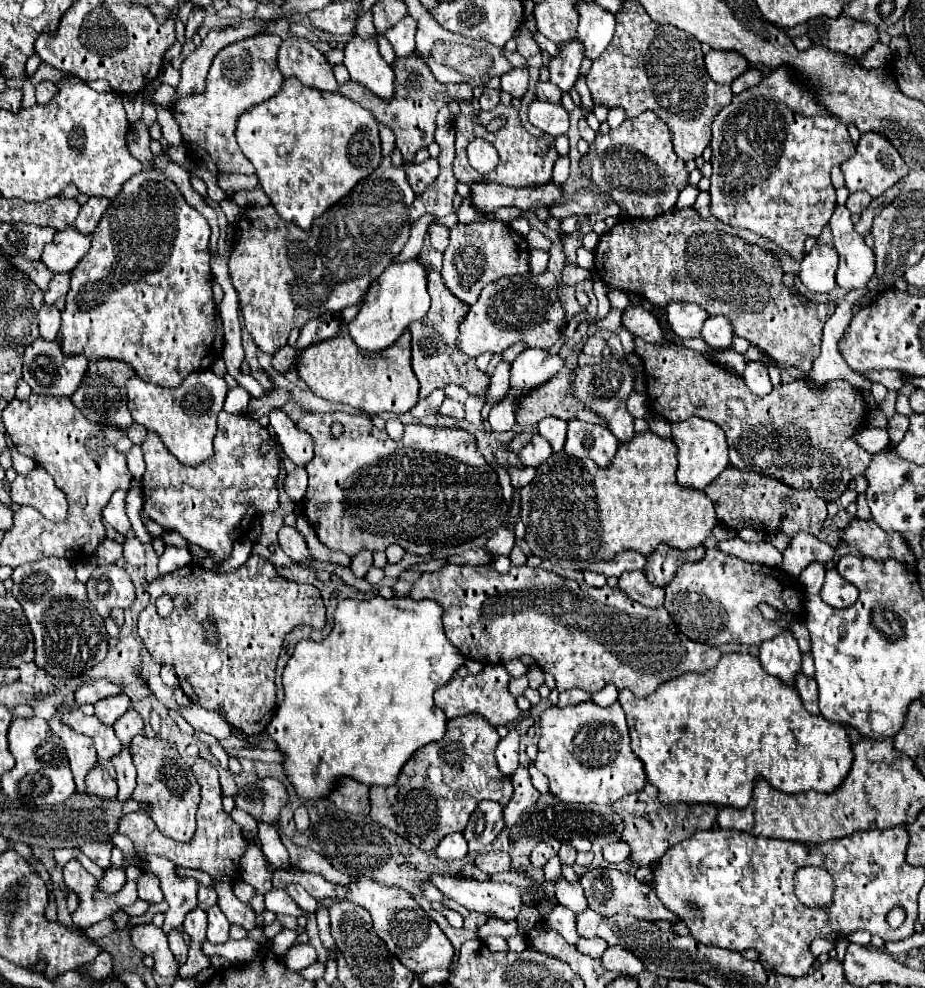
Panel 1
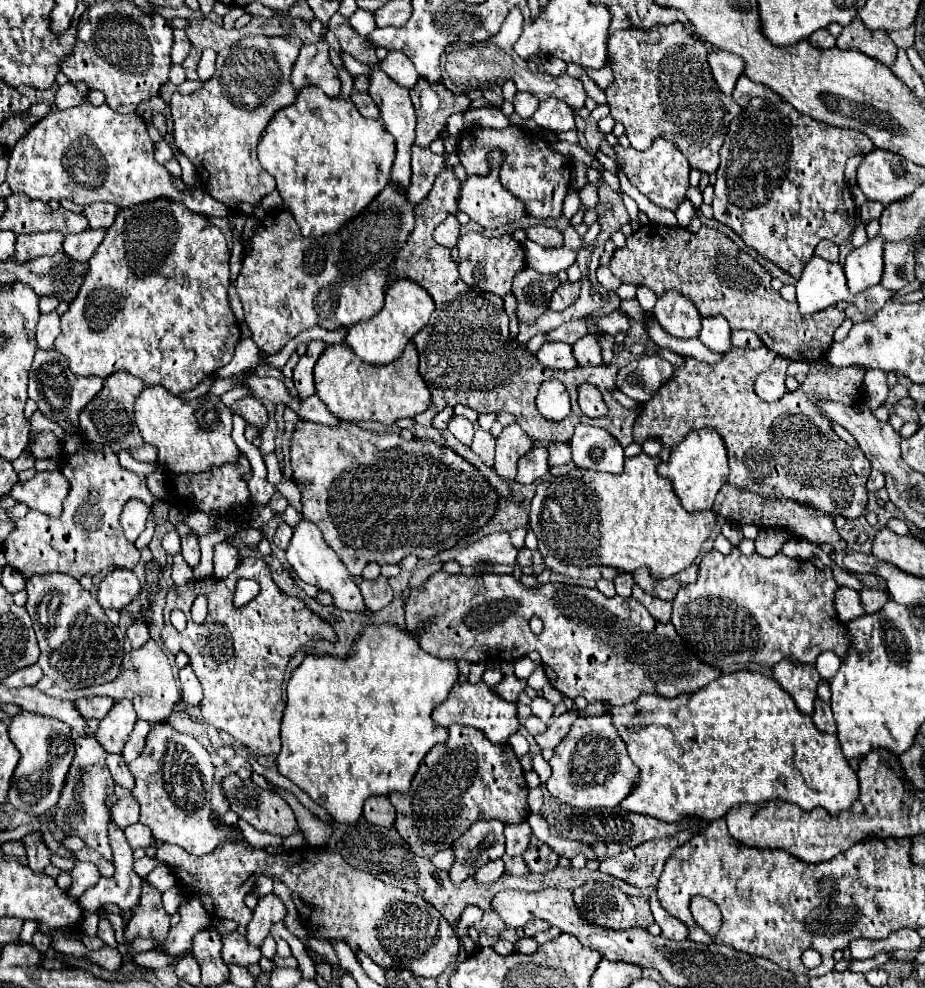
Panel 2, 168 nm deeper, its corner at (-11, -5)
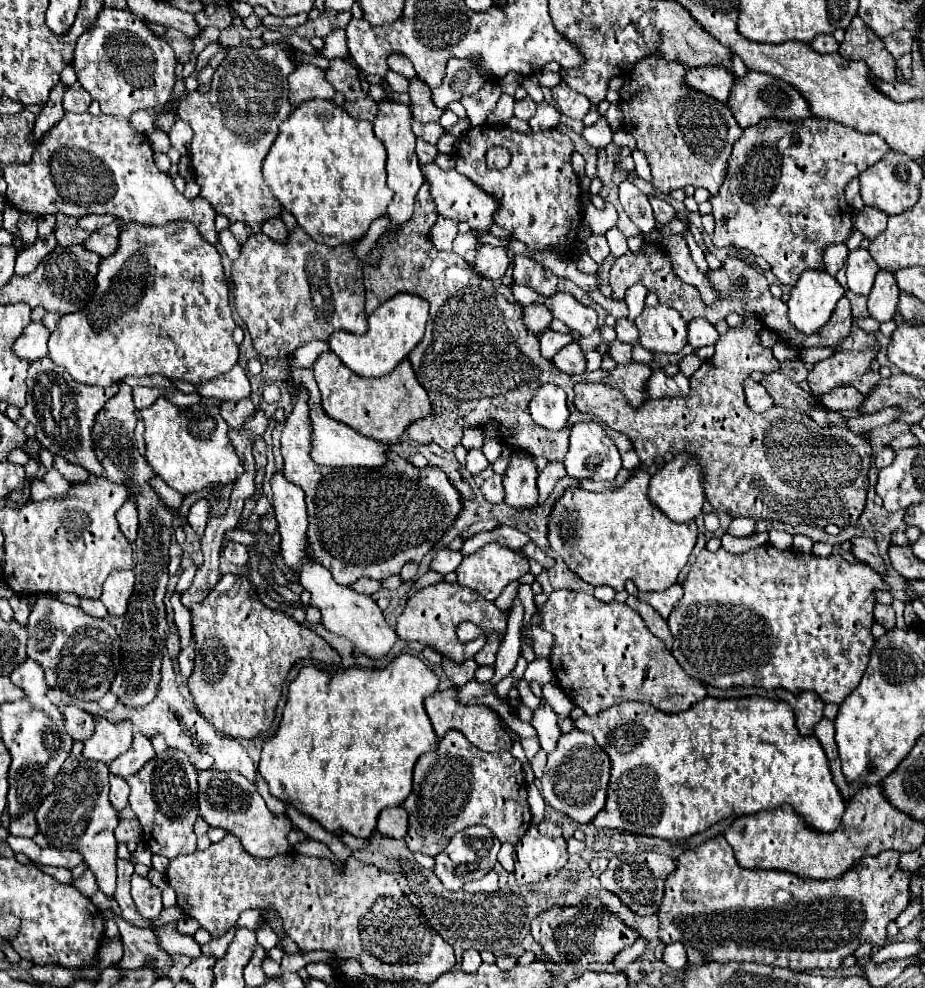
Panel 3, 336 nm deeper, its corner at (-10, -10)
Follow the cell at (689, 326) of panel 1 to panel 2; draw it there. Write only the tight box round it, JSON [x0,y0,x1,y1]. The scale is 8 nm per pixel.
[653,292,701,338]

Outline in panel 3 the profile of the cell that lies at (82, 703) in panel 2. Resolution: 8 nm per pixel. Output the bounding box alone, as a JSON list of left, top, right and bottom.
[64,705,96,741]

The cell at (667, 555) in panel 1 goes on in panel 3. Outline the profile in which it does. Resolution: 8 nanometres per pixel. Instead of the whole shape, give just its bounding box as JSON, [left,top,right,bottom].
[626,581,684,617]

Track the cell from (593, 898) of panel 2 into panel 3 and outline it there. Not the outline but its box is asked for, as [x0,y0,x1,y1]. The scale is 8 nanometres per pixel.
[530,897,640,965]

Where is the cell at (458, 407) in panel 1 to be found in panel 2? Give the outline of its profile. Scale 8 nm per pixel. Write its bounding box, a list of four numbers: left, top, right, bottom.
[449,416,473,446]

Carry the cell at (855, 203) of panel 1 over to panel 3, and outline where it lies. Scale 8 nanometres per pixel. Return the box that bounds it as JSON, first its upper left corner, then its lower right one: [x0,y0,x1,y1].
[854,207,888,239]

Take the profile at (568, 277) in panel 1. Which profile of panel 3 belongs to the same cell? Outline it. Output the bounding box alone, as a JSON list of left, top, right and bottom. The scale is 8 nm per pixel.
[524,305,554,335]

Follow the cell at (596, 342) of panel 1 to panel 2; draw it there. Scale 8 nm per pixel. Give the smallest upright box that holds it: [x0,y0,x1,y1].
[573,336,601,366]

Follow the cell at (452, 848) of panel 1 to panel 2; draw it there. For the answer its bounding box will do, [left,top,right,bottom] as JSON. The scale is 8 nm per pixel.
[429,850,453,870]

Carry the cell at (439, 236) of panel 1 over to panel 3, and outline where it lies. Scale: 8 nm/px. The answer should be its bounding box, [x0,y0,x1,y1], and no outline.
[430,217,458,251]

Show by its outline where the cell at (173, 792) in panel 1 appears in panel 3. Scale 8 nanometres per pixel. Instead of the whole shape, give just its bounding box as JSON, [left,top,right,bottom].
[126,749,198,859]

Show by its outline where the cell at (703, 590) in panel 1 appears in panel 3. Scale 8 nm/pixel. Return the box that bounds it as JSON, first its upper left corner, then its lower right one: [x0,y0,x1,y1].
[668,545,886,705]

